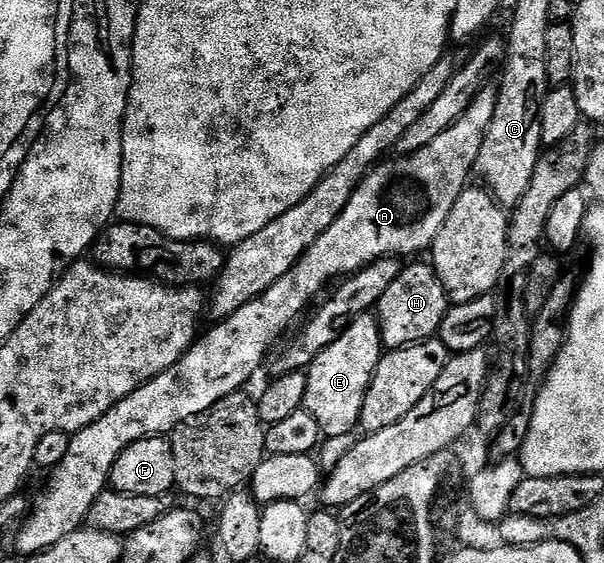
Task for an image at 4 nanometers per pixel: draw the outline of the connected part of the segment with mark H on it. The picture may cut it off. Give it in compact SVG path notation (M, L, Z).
M406 264L375 306L382 346L386 350L406 349L409 345L420 345L436 338L440 334L441 324L450 304L449 295L445 292L441 280L437 278L432 264Z

